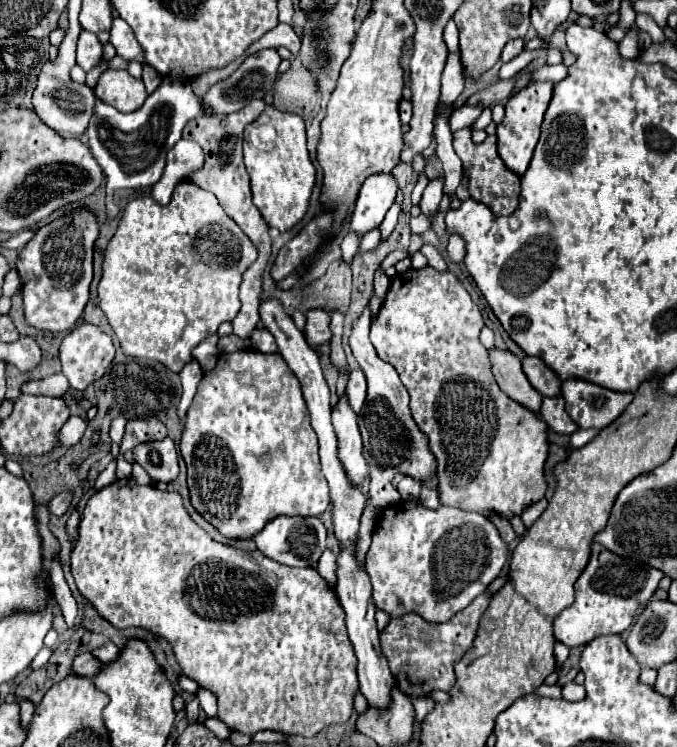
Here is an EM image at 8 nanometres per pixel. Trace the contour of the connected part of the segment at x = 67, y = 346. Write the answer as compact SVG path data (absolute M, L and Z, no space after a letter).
M82 323L76 329L72 329L62 345L60 345L60 363L62 363L62 373L66 375L66 379L70 381L70 387L76 391L84 391L90 383L98 381L106 369L110 367L112 359L114 359L114 343L110 339L110 335L106 335L104 331L100 331L96 325L90 323Z

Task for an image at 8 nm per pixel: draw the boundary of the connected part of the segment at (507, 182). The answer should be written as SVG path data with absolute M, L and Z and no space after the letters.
M470 127L454 131L454 151L462 159L464 167L470 171L470 185L468 185L470 197L484 203L494 215L514 213L520 199L520 177L502 163L496 149L496 135L490 135L480 145L474 145L470 133L472 133Z

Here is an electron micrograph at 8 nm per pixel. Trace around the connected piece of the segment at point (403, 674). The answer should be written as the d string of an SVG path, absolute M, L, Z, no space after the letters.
M478 595L470 607L458 611L450 621L440 625L426 623L420 615L404 615L402 619L390 619L388 627L380 633L382 653L386 655L392 673L398 679L398 687L410 697L426 697L434 689L450 691L454 685L454 661L458 661L474 643L478 619L486 611L492 595Z

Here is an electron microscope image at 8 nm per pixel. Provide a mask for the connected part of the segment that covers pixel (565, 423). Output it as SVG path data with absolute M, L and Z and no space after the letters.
M548 397L544 399L542 403L542 409L540 409L540 415L542 419L546 421L546 425L554 431L554 433L560 433L560 435L572 435L578 427L576 423L570 419L570 415L566 413L564 409L564 399L562 397Z

